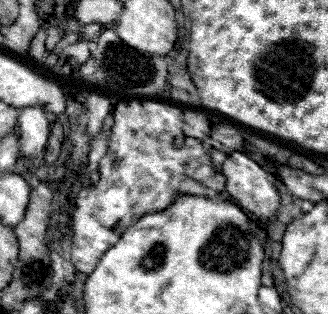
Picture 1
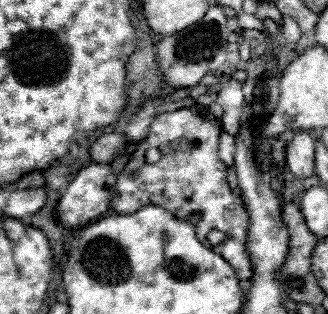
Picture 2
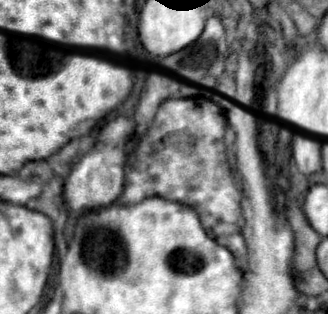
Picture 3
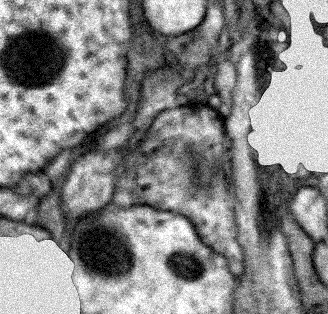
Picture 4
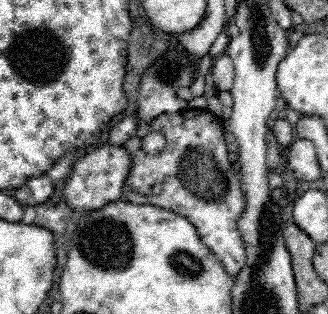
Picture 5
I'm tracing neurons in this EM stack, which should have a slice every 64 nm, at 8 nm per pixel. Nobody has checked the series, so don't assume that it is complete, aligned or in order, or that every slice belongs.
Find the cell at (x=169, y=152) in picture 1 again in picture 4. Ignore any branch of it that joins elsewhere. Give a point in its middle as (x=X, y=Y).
(x=187, y=175)

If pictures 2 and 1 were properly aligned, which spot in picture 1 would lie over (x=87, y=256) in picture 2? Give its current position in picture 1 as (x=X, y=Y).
(x=245, y=240)

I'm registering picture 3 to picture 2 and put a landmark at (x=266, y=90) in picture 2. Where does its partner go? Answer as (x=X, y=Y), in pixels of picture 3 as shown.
(x=264, y=101)

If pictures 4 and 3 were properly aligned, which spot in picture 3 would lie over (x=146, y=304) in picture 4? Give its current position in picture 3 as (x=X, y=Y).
(x=139, y=301)

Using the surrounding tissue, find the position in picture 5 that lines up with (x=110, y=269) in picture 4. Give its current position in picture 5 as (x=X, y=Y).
(x=110, y=268)

